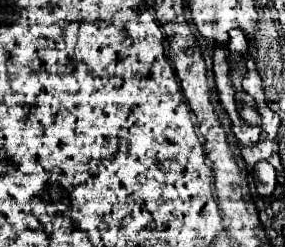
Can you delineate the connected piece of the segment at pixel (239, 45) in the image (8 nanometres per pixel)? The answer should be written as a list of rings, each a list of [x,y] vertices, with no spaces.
[[[234,29],[230,31],[230,45],[228,45],[230,51],[246,51],[248,49],[248,41],[246,37],[242,35],[240,29]]]

